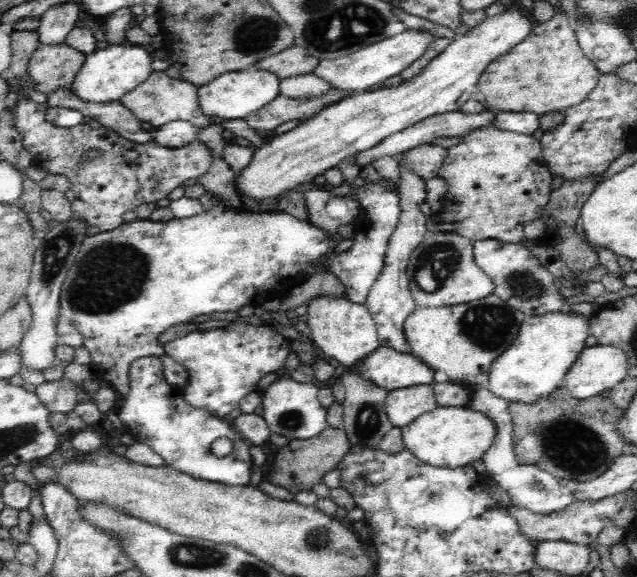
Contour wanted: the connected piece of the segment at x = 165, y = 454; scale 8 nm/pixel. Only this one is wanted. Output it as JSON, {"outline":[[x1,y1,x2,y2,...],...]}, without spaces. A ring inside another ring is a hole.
{"outline":[[157,355,137,359,130,368,130,389,125,397,125,406,117,412,125,422,135,442,151,447,163,458,164,464,177,472,184,472,196,479,210,483,232,486,248,485,251,478,253,457,250,442,236,430,231,430,225,418,192,407,181,395,179,389,165,380,163,361],[217,438,233,440,233,456,217,457,211,451,211,444]]}

